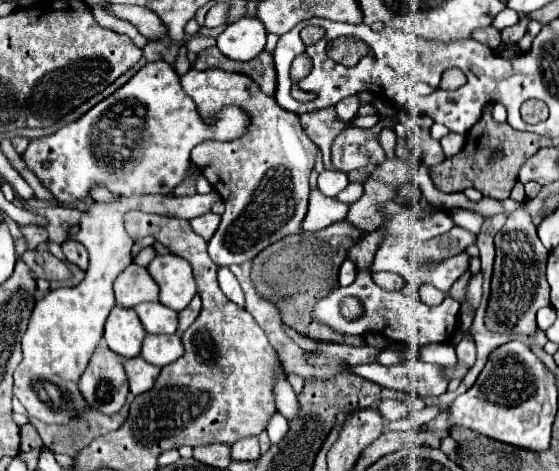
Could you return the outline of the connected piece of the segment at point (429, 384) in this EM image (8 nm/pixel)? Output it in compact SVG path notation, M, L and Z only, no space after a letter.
M409 359L405 363L395 363L395 365L367 363L367 365L357 365L351 371L387 389L417 393L421 397L441 395L447 391L447 383L449 383L447 379L441 377L437 365L415 361L415 359Z

